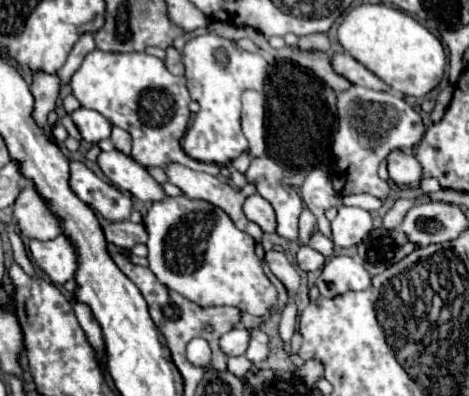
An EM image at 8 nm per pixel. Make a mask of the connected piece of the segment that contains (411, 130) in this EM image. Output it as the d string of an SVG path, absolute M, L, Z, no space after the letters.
M350 86L346 92L338 94L338 118L340 126L332 146L338 158L336 174L332 176L336 194L346 196L368 192L372 196L386 198L390 194L390 184L378 178L378 166L390 150L414 148L422 140L426 132L422 116L392 92L376 92L364 86Z

